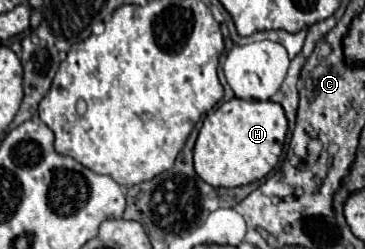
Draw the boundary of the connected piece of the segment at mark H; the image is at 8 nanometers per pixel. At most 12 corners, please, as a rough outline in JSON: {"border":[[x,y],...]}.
{"border":[[233,97],[193,151],[205,183],[261,181],[279,163],[279,103]]}

